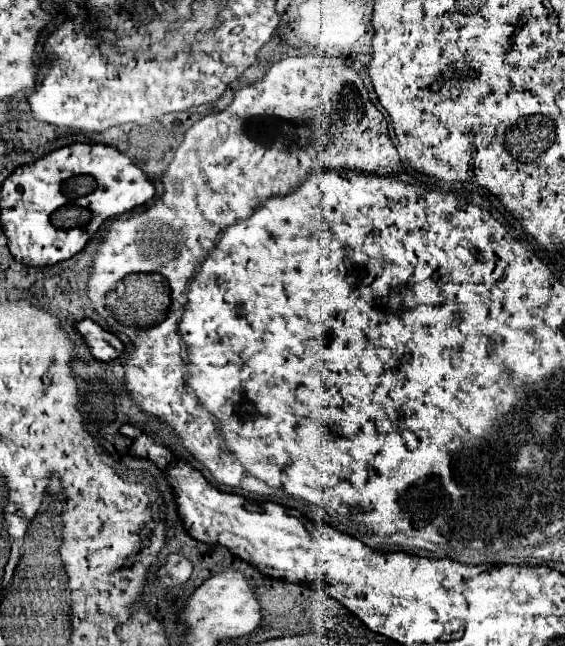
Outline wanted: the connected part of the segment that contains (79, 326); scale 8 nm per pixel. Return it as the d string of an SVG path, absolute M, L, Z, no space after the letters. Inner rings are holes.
M80 320L80 322L74 324L74 328L76 328L76 332L80 332L80 336L84 338L86 346L90 348L90 354L96 360L110 362L110 360L118 358L124 352L122 342L114 334L106 332L104 328L100 328L92 320Z

